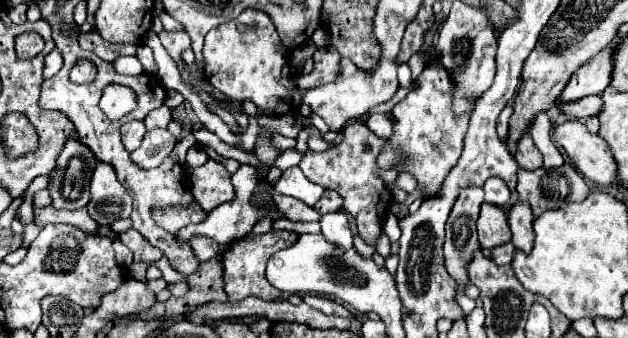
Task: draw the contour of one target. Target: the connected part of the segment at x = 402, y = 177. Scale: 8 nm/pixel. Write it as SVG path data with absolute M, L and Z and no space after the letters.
M401 173L398 175L395 184L388 184L387 186L391 192L394 190L394 188L398 187L407 193L411 193L416 189L417 181L409 173Z

